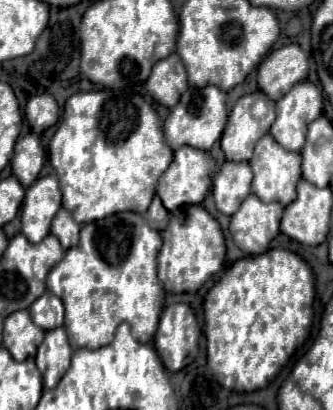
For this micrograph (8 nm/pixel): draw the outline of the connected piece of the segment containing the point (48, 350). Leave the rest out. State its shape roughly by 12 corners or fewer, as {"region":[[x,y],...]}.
{"region":[[63,327],[47,331],[35,363],[44,389],[69,369],[73,351]]}

